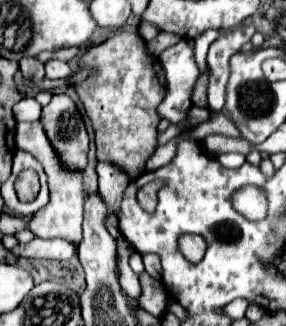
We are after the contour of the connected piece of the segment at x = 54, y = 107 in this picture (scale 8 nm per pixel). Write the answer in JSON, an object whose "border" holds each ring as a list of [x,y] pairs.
{"border":[[[54,94],[50,104],[42,108],[40,122],[64,162],[84,170],[88,162],[88,132],[74,100],[68,94]]]}

